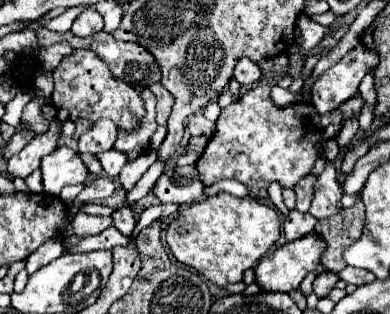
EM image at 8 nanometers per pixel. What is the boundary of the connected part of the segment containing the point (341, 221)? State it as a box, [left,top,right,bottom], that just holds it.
[314,200,364,270]

